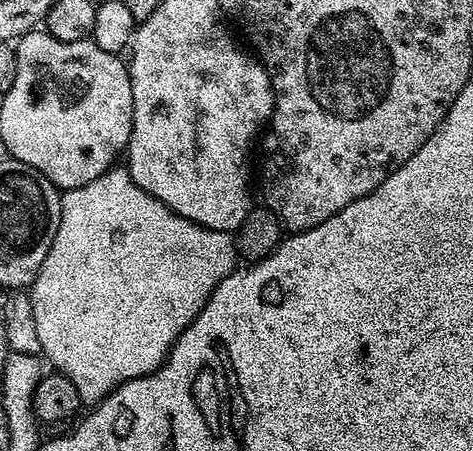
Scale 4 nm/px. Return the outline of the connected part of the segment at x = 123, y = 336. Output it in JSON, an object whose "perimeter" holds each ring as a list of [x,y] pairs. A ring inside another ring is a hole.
{"perimeter":[[[125,166],[109,168],[107,172],[100,174],[100,178],[84,186],[67,188],[61,193],[61,198],[62,209],[56,238],[48,250],[48,258],[44,258],[36,274],[28,295],[32,302],[32,314],[36,318],[36,334],[40,338],[41,355],[48,361],[49,367],[50,364],[54,367],[51,369],[57,370],[73,382],[78,391],[79,401],[97,402],[104,399],[109,392],[117,390],[124,382],[155,372],[166,361],[170,348],[178,340],[179,334],[200,315],[206,299],[214,293],[219,282],[230,272],[235,271],[240,260],[238,245],[235,237],[229,232],[205,228],[199,224],[193,224],[188,218],[177,216],[171,208],[164,206],[164,202],[140,190],[140,186],[132,182],[130,170]]]}

